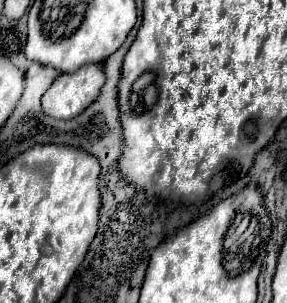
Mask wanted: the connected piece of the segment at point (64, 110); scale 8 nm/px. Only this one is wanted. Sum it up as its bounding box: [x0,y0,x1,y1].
[43,63,105,119]

